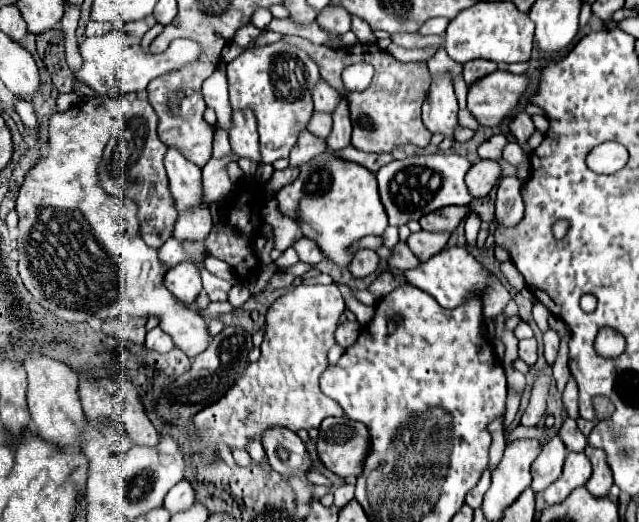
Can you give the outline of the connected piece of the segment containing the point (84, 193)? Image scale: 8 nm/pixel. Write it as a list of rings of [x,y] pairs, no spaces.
[[[114,95],[114,97],[94,97],[94,99],[88,99],[84,103],[78,103],[76,107],[64,111],[64,113],[56,113],[50,117],[50,155],[44,157],[42,161],[38,161],[34,165],[34,169],[26,175],[24,179],[24,185],[18,193],[18,199],[16,199],[16,211],[20,215],[20,223],[18,223],[18,229],[20,229],[20,237],[18,237],[18,253],[20,253],[20,261],[18,261],[18,271],[20,271],[20,277],[24,281],[24,287],[32,293],[32,297],[42,305],[46,307],[48,311],[52,311],[54,315],[58,315],[60,319],[64,321],[88,321],[90,317],[98,317],[98,319],[108,319],[108,317],[118,317],[120,313],[126,313],[130,317],[150,317],[150,315],[156,315],[160,317],[160,329],[166,331],[172,339],[174,339],[174,345],[178,349],[182,349],[190,359],[194,359],[198,353],[202,353],[204,349],[208,349],[210,341],[212,341],[212,335],[208,333],[208,323],[196,315],[194,311],[182,307],[176,297],[162,285],[164,281],[164,275],[168,271],[168,267],[164,267],[158,259],[158,251],[148,247],[142,237],[140,237],[140,225],[138,225],[138,219],[136,219],[136,205],[132,201],[126,201],[126,199],[114,199],[110,195],[106,195],[102,191],[102,187],[98,185],[98,165],[102,161],[102,151],[106,147],[106,141],[110,139],[110,129],[112,129],[112,123],[114,119],[118,117],[124,117],[126,113],[130,111],[130,103],[122,99],[122,95]]]

